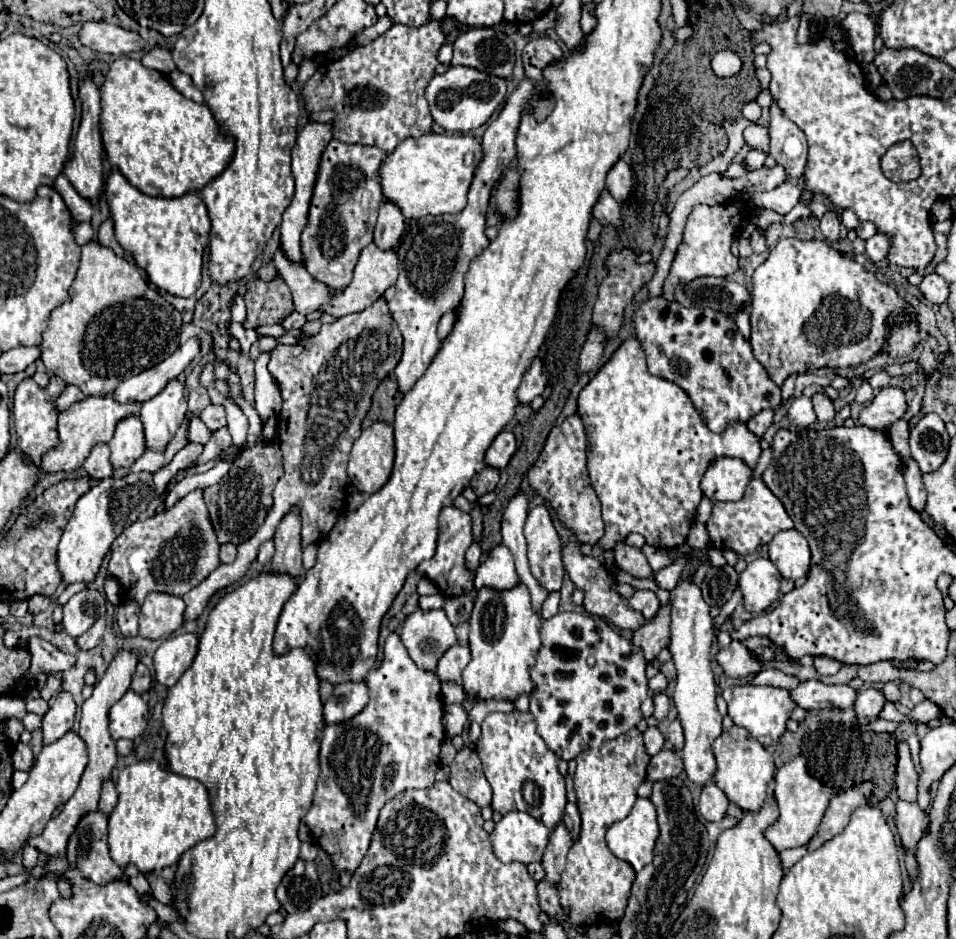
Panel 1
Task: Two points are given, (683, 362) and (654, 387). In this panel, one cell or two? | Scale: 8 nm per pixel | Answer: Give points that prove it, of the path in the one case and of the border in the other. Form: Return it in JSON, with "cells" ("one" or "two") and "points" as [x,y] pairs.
{"cells":"two","points":[[635,336],[645,351],[648,371],[653,376],[664,378],[682,388],[687,393],[687,396],[691,398],[695,408],[703,415],[703,418]]}

